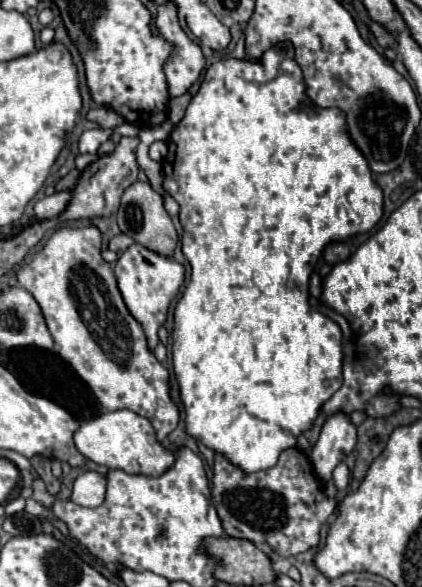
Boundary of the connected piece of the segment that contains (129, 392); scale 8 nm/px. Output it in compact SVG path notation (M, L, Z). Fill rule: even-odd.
M62 226L48 238L44 248L32 256L30 262L20 266L16 278L20 286L26 288L40 304L48 330L56 343L55 353L90 386L98 402L106 410L126 408L148 418L156 430L158 442L166 446L168 444L166 436L178 424L178 410L168 392L168 370L150 352L142 326L130 316L128 308L124 306L112 266L102 260L100 248L102 248L102 232L96 226L86 226L86 228Z

